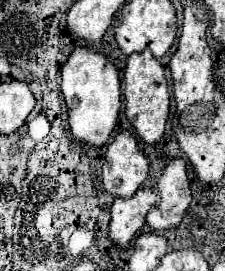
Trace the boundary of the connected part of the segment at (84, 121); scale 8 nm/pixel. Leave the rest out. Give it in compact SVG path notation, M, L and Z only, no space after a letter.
M78 47L62 67L62 95L68 107L68 123L72 137L90 147L106 145L110 133L116 127L122 105L118 69L102 53Z

